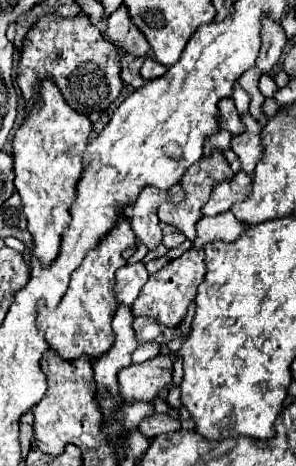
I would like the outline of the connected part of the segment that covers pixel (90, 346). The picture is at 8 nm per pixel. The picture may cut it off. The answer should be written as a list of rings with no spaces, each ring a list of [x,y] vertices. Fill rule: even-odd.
[[[122,219],[100,243],[98,249],[88,251],[82,265],[72,273],[66,295],[56,309],[40,307],[38,327],[44,331],[44,339],[62,359],[74,361],[82,355],[90,359],[102,357],[114,343],[114,331],[110,327],[118,301],[116,301],[116,277],[114,273],[126,265],[122,253],[136,245],[136,235],[130,229],[130,221]]]

